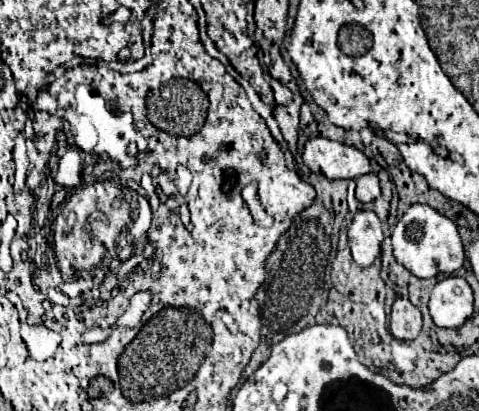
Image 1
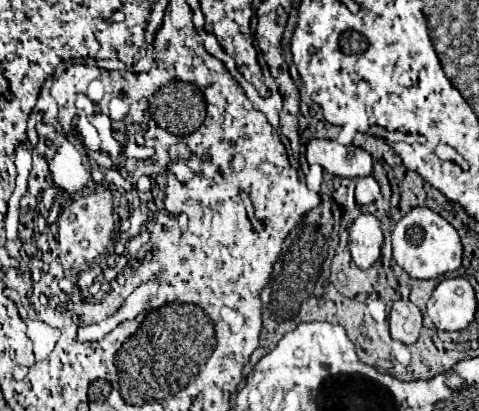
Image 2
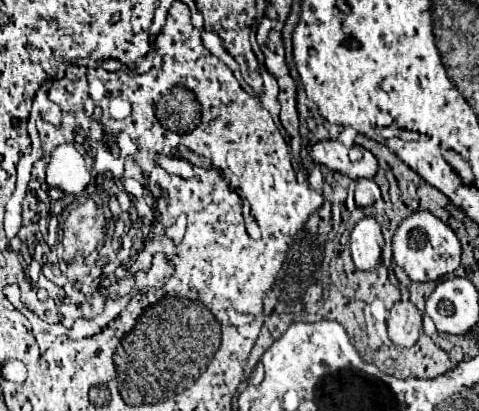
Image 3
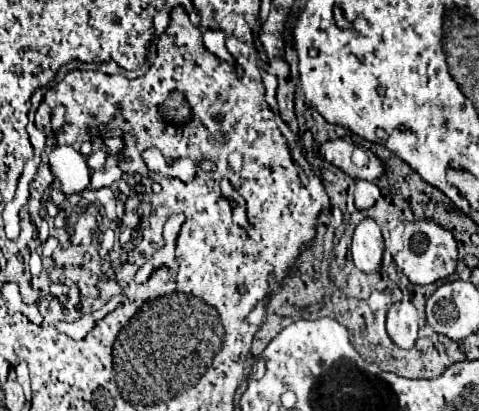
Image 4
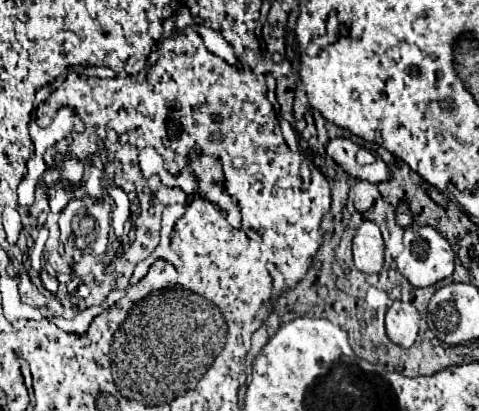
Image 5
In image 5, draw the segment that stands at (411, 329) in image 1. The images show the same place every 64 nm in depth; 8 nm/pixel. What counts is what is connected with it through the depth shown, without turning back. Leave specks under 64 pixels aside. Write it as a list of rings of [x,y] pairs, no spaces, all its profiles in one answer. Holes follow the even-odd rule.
[[[404,300],[392,302],[386,312],[386,334],[400,348],[410,348],[418,336],[418,310]]]

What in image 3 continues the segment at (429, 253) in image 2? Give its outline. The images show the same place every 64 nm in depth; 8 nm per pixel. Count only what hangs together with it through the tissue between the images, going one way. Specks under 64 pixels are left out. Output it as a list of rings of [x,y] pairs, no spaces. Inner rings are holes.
[[[414,212],[412,216],[404,218],[392,238],[392,250],[394,250],[394,262],[400,268],[404,268],[408,278],[414,282],[438,280],[454,272],[460,266],[460,254],[462,254],[454,230],[448,224],[444,224],[438,216],[432,216],[432,212]]]

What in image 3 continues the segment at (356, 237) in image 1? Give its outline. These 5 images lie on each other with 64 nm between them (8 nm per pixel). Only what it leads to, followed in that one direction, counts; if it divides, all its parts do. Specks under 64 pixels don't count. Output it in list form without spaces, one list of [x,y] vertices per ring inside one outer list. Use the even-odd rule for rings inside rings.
[[[366,216],[356,222],[350,234],[350,252],[356,268],[372,270],[380,260],[382,246],[384,238],[380,232],[380,224],[372,216]]]

